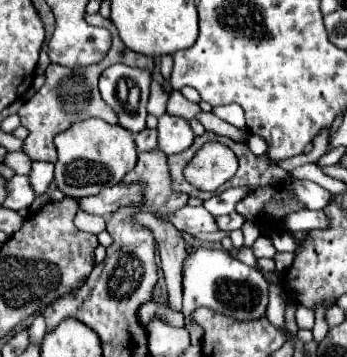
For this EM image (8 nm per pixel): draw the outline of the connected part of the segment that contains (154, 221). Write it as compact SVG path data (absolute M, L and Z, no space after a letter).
M134 214L134 218L154 232L168 288L168 306L174 312L182 312L182 262L186 262L188 254L182 234L170 222L158 220L154 214Z

